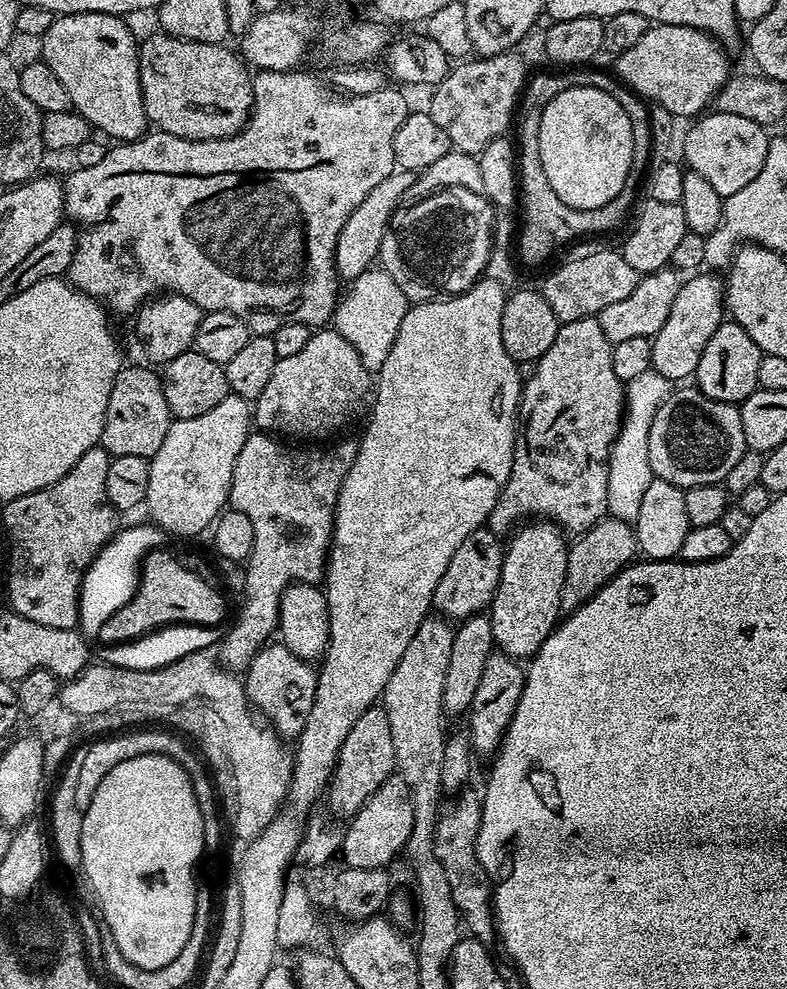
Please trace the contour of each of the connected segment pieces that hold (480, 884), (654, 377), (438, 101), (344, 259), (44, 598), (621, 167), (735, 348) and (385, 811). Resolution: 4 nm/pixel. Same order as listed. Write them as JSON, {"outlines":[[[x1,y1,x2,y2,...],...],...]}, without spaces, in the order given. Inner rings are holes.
{"outlines":[[[472,786,464,788,451,802,445,803,439,809,436,817,436,857,446,870,446,882,450,882,450,894,454,906,460,912,460,918,465,929,468,928,473,937,481,944,491,945,491,940,497,939,496,918,492,910,492,889,488,876,482,870,476,853,476,835,480,832,482,818,482,796]],[[653,367,626,381,624,422,608,459,608,516,615,520,634,522,638,518,638,506,642,506,642,497,654,479,650,470,650,426,654,426,654,414,673,391,673,381]],[[519,51,503,52,493,56,468,58,449,71,447,78,432,90,432,99,426,109,429,116,446,130,453,149,460,154,479,154,494,138,505,135,508,123,513,123,518,101,530,75]],[[394,171,382,178,382,182,378,182,378,186,374,186,374,190,370,190,370,194,366,194,366,198,358,202,358,206,354,206,354,214,346,218,346,226,342,226,342,234,338,234,336,243,336,275,341,281,357,280,366,269,377,263,382,238,388,229,392,212,404,201,406,190,410,190,410,186,414,186,417,179,417,173]],[[94,447,86,450,78,462,58,482,46,486,42,490,34,490,34,494,26,494,22,498,14,498,3,505,4,508,4,528,8,531,8,600,11,611,18,613,22,618,30,618,30,622,38,622,38,626,54,626,58,630,67,628,75,629,80,622,80,586,84,583,84,574,92,565,92,560,97,556,109,540,116,535,118,531,118,513,112,504,106,498,106,470,110,470,110,457,108,451,102,447]],[[595,84,562,90,540,115,538,154,540,168,546,170,554,194,566,206,574,206,574,210,598,210,598,206,606,206,626,186,634,154,632,119,614,94,598,90]],[[735,322,720,324,718,330,714,330,710,342,706,342,706,350,702,350,698,358,698,366,694,373,695,387,699,388,702,394,718,402,739,406,760,388,758,366,761,355,754,338,750,338,750,334,742,330,742,326,738,326]],[[394,774,382,782,382,786,374,790,374,794,347,824,348,829,343,829,339,850,342,860,344,856,343,863,349,868,387,869,387,864,396,855,399,857,403,853,404,844,410,838,410,830,414,830,414,802,403,778]]]}

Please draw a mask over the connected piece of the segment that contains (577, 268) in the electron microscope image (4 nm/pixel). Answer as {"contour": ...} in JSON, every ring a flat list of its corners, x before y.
{"contour":[[604,248,601,252,588,252,585,256,576,256,558,265,545,278,542,291,546,302,550,302,550,310,554,310,561,324,569,324,578,318,599,317,606,306,625,300,641,279,641,273,636,272,630,262,626,262,623,251,611,252]]}

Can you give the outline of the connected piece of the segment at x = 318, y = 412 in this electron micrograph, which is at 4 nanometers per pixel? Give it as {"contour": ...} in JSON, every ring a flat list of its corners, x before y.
{"contour":[[335,330,313,331,310,342,306,342,303,350,291,358,282,358,274,366,274,374,270,374,266,390,262,390,260,397,254,401,255,427,269,434,289,432,292,436,328,436,359,410,364,399,369,399,373,384,373,373,362,362,358,350,354,350,354,346,350,346,342,334]]}

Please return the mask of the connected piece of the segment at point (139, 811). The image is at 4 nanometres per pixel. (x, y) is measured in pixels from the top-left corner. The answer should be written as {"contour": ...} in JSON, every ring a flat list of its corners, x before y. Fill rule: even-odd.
{"contour":[[144,756,144,760,132,760,132,764,120,764,108,780,104,780,104,788,96,792,96,800,92,800,92,812,88,812,88,820,84,820,84,864,88,864,88,876,90,877,90,886,96,888,98,893,98,912,108,912,108,924,112,924,112,932,116,932,116,940,120,940,120,948,124,948,124,956,128,960,136,960,136,964,144,964,144,968,156,968,156,964,168,964,176,952,180,952,180,944,184,944,184,936,188,936,188,924,192,924,192,880,188,880,188,872,192,872,195,864,200,864,205,852,200,849,200,812,196,812,196,800,192,800,182,791,182,777,176,776,176,771,172,769,172,764,166,764,165,760,160,760,160,756]]}

